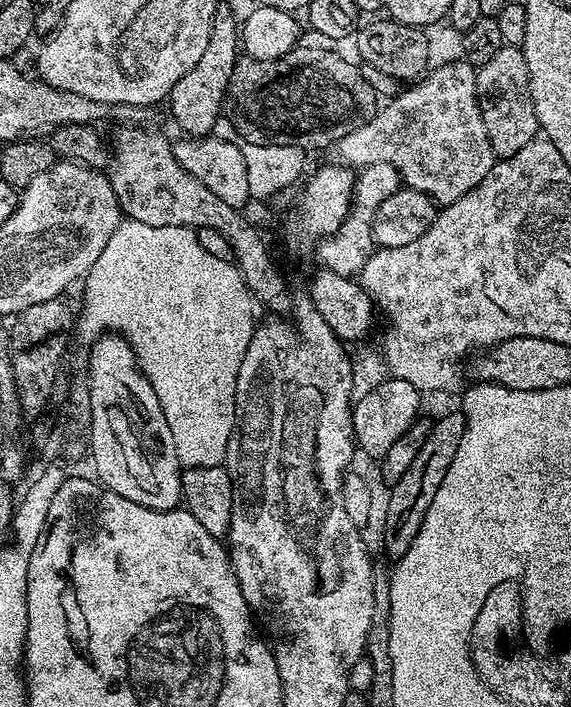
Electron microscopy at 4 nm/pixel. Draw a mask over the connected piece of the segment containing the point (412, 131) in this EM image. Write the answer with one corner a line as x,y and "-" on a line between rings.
461,59
431,69
422,79
405,87
383,106
377,107
370,122
358,126
358,130
346,134
346,138
335,144
335,152
335,159
353,170
365,168
374,162
390,162
390,166
398,170
401,181
411,191
426,194
429,200
436,201
440,206
458,202
458,198
482,182
496,161
477,101
476,68

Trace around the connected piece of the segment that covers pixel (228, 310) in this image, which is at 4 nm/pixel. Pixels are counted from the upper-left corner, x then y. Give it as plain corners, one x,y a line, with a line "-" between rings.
121,219
120,224
110,234
110,242
106,242
106,250
98,254
98,262
90,266
88,275
83,277
84,301
78,304
78,328
84,332
95,334
119,334
127,340
134,350
136,360
144,371
144,377
154,386
154,394
158,394
158,402
162,402
162,414
166,414
166,422
170,426
170,434
174,434
174,450
178,454
181,469
201,468
224,464
224,455
228,452
228,439
236,429
236,383
240,369
240,357
246,354
250,346
250,338
254,331
252,324
252,308
254,301
242,278
239,267
235,263
227,264
222,258
214,258
206,249
200,252
180,252
180,244
172,244
172,232
140,232
136,228
136,220

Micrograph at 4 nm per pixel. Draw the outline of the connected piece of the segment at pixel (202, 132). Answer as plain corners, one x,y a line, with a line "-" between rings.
227,6
216,9
214,26
210,30
210,42
206,42
206,50
198,62
194,62
194,70
182,78
168,95
167,107
172,107
172,116
188,138
203,138
215,129
217,120
221,119
224,98
230,82
230,74
234,74
234,66
242,55
242,28
238,16

